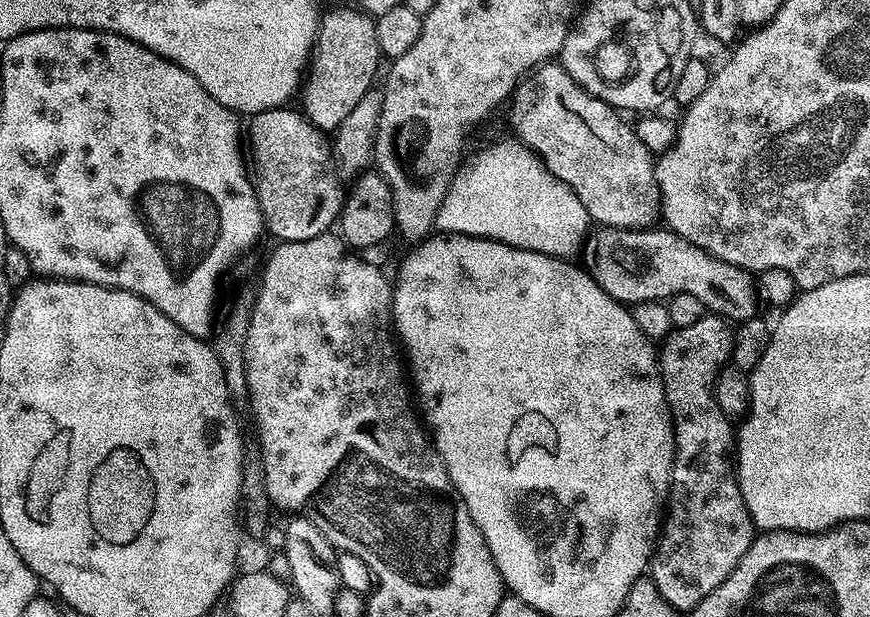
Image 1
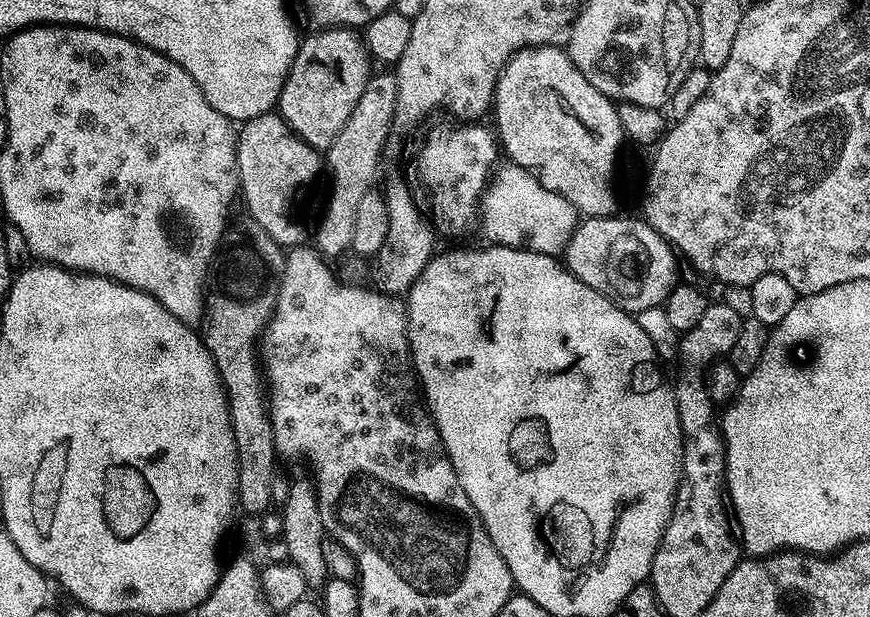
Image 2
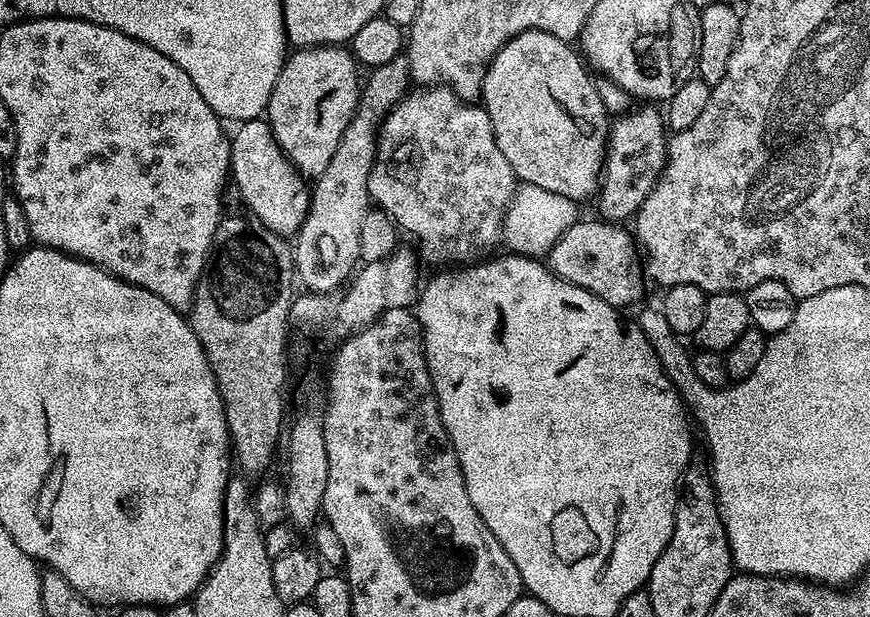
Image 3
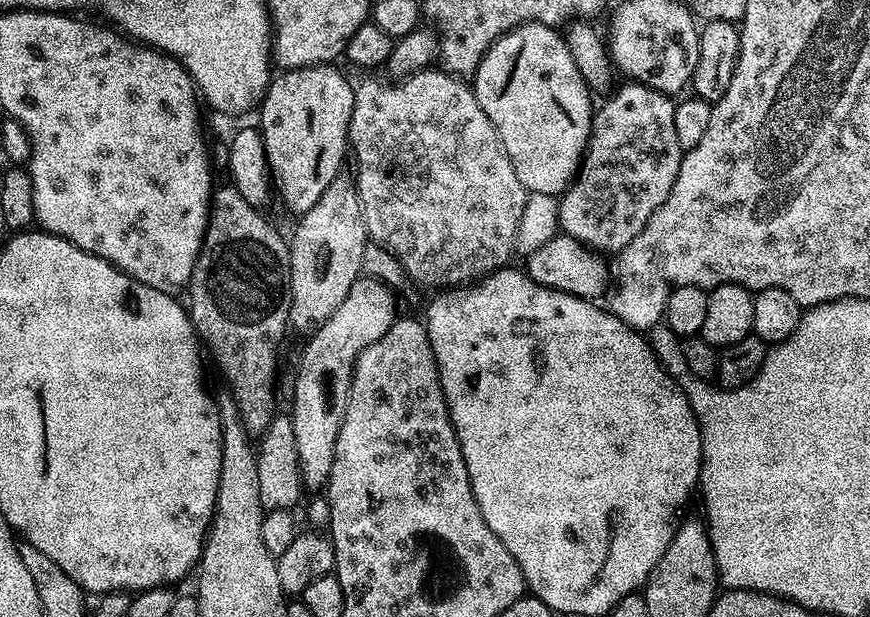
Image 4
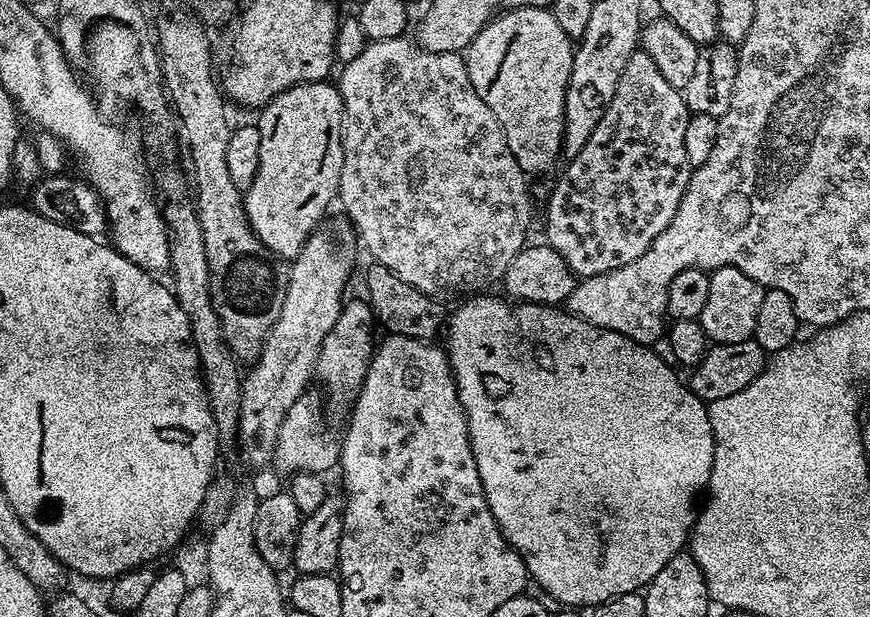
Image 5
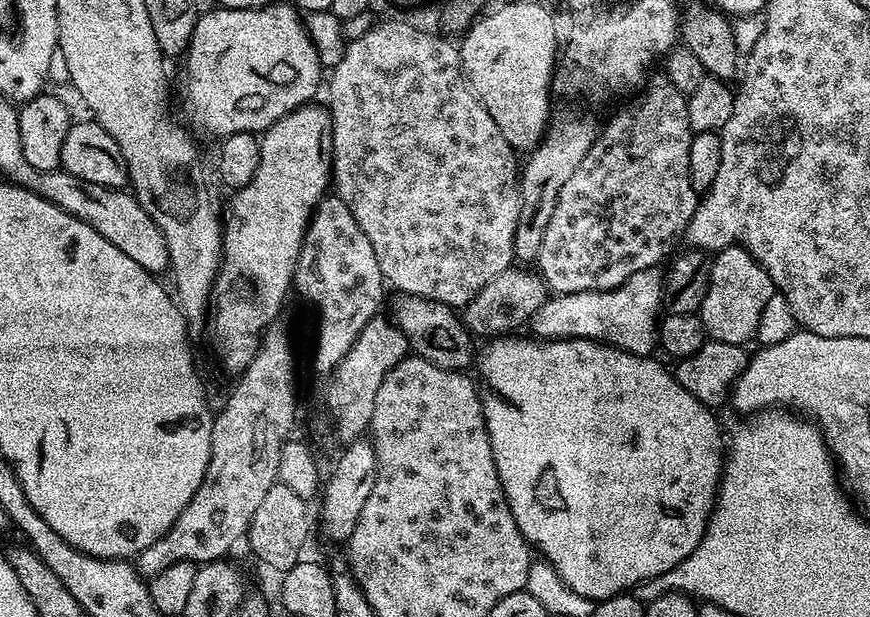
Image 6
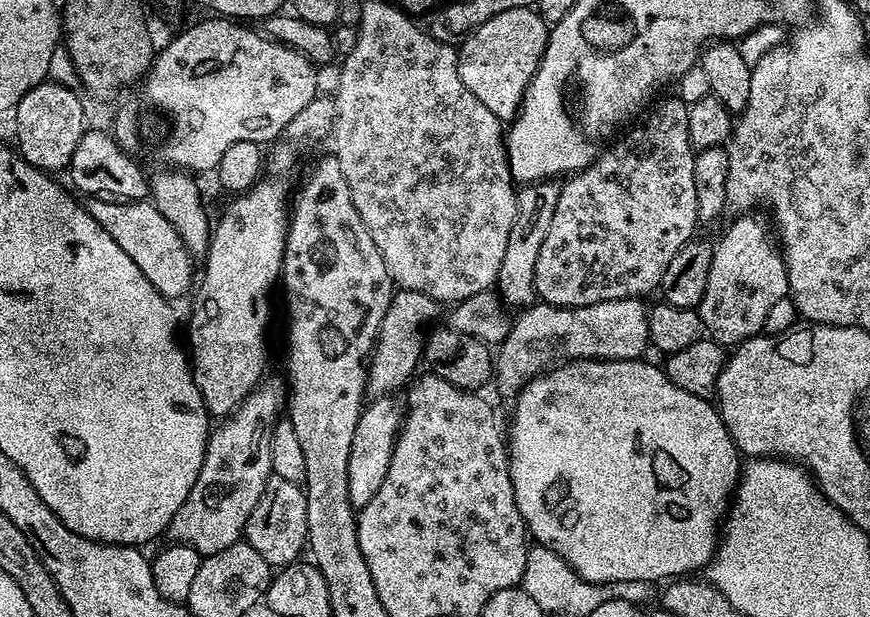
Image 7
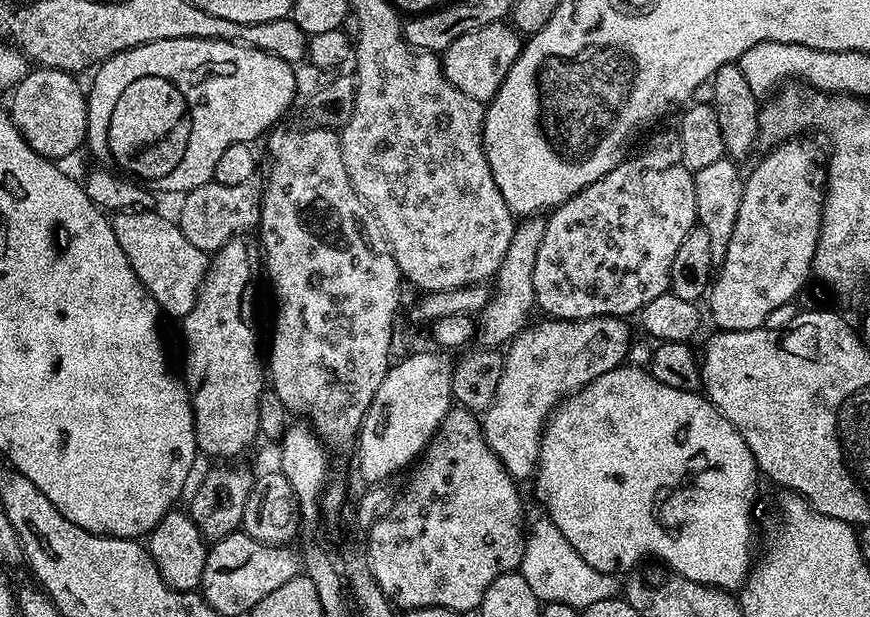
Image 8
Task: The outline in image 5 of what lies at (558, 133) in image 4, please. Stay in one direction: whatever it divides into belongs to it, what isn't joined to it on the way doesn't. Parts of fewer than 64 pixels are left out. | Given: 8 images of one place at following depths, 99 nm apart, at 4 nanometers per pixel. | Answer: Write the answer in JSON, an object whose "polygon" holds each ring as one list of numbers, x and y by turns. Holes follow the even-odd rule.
{"polygon":[[508,8,504,10,504,13,502,12,484,25,484,29,472,39,472,43,466,49,466,63,468,65,468,73,470,74,470,82,474,86,474,90,478,90,478,98,482,98,482,102,486,102,486,106,490,106,494,118,498,118,498,122,502,126,502,134,506,138,506,146,510,146,510,154,514,154,514,158,518,162,520,169,526,174,544,172,556,159,561,159,562,156,562,145,564,142,564,103,566,102,568,79,572,77,572,53,574,51,574,44,566,33,563,32,562,27,558,26,554,14,548,8]]}

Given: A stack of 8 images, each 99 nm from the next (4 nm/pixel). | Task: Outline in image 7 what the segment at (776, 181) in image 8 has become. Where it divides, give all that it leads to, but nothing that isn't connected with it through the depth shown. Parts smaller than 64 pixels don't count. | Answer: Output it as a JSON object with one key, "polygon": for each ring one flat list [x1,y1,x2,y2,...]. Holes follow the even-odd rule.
{"polygon":[[740,214,736,221,729,226,724,232,724,237,720,241,715,241,712,249,712,261,710,262,710,278,706,278,706,294,702,294,702,302,699,306,700,317,704,323,705,333,711,339,715,340,717,344,721,346,735,346,743,342,743,340,749,340,751,336,758,336,764,332,764,323,766,322,766,314,770,314,770,309,774,306,774,302,785,299,788,296,788,275,786,274,786,266,784,265,784,257,778,251,777,245,772,244,767,240,768,232,764,229,764,224,760,220,755,220,755,215,752,214]]}

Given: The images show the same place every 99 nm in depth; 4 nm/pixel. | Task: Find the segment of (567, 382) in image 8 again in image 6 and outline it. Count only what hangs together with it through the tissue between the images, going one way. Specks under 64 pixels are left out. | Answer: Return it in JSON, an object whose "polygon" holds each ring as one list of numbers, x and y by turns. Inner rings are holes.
{"polygon":[[659,267,648,268,645,272,634,274,625,284,620,284,616,288,602,290,601,292,575,292,574,294,552,294,547,302,533,314,530,321,532,327,531,335,541,340,599,340,601,344,610,344,614,348,621,348,623,352,629,352,635,356,646,356,658,344,658,315,656,311,662,308,662,272]]}

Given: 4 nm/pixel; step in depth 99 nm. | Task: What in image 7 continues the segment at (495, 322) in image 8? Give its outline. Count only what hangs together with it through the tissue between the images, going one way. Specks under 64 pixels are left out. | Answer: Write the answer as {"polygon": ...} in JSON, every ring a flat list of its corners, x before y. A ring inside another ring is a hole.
{"polygon":[[555,179,538,180,525,184,516,194,514,226,510,226,510,239,506,242,506,254,502,258,502,270,498,270,495,287,505,305,528,306,537,299,534,282,534,266,538,266,538,254,542,241,550,231,550,221,554,219,554,206,558,206,560,184]]}

